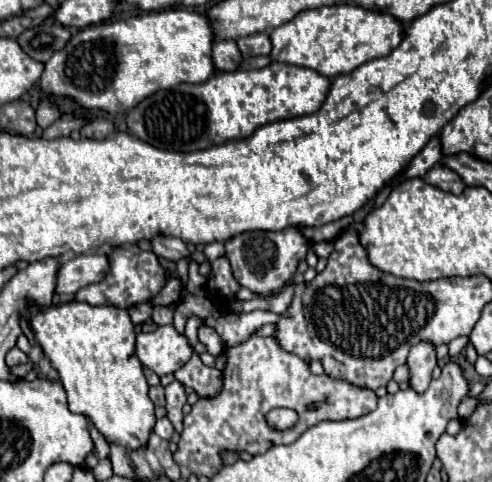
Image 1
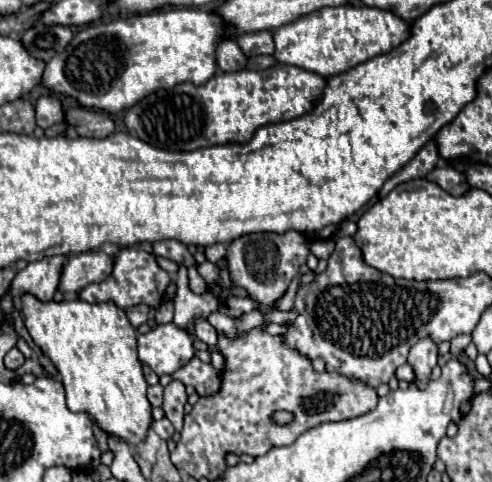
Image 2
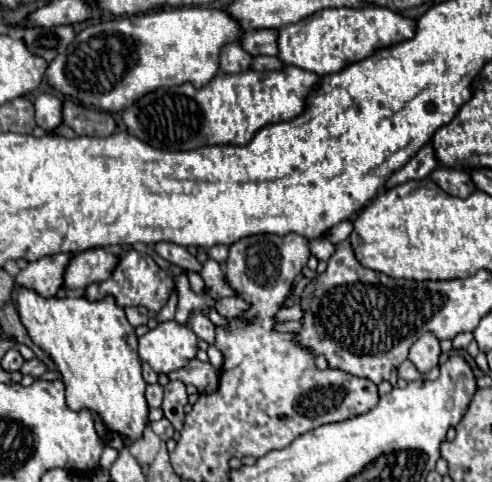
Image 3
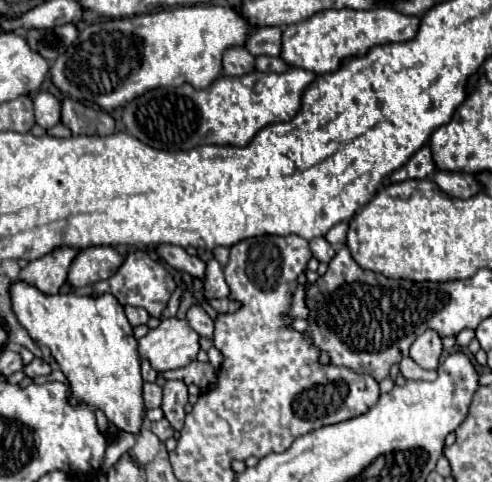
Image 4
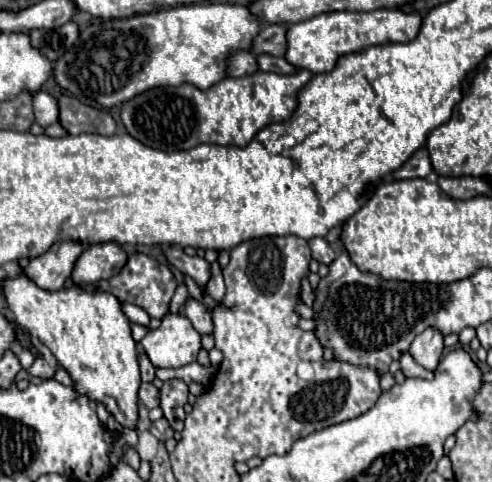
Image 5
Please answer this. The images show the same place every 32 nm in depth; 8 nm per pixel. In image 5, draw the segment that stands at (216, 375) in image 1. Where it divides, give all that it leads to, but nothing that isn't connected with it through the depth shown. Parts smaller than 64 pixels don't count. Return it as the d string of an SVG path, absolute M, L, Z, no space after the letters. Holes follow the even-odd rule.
M192 362L182 368L156 368L156 378L160 380L172 380L172 378L184 378L188 384L190 382L200 382L204 386L210 386L214 376L214 368L204 368L198 362Z

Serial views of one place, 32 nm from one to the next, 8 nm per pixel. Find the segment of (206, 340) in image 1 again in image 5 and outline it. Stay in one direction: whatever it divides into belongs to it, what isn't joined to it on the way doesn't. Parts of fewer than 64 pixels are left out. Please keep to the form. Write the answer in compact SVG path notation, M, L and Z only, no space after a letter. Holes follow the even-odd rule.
M188 296L186 304L184 304L184 314L200 334L210 334L212 332L212 328L214 328L212 326L212 316L200 300Z

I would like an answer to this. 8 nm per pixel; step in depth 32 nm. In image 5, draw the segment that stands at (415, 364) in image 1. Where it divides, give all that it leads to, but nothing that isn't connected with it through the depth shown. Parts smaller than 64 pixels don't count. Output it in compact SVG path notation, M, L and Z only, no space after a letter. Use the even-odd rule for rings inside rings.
M432 326L420 332L410 346L410 354L414 356L414 360L426 370L436 368L442 350L444 350L444 334Z

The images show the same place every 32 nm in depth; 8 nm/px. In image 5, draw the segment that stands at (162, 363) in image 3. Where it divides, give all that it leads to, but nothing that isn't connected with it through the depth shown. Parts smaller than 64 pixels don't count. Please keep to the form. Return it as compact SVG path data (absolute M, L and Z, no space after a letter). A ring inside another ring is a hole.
M168 314L156 330L142 338L142 348L158 368L178 368L196 362L202 334L184 314Z

